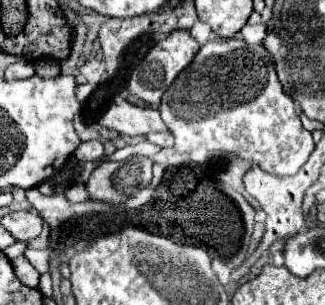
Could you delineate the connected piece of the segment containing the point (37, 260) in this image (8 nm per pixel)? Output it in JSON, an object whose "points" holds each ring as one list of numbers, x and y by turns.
{"points":[[28,247,25,252,23,252,23,256,31,262,31,266,33,266,39,274,43,274,43,272,49,270,49,256,51,256,52,251,50,247,43,250]]}

